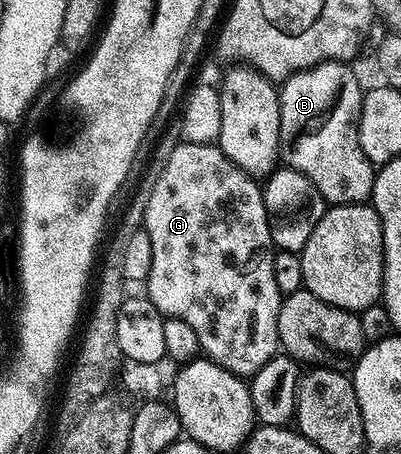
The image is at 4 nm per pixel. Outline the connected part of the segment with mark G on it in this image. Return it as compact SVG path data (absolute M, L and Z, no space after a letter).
M181 141L168 154L168 159L164 162L164 167L160 170L160 175L156 178L156 183L152 186L152 191L148 194L148 203L144 206L144 222L142 228L150 236L150 248L154 248L154 261L150 263L150 276L146 283L146 296L158 308L158 312L165 318L177 318L186 320L190 328L198 336L198 344L201 351L206 355L209 362L216 362L222 368L229 370L231 374L236 374L245 380L251 379L264 364L274 357L280 350L278 340L278 312L282 295L278 288L278 283L274 281L274 256L276 250L272 245L272 233L268 223L268 213L264 203L264 191L258 185L257 179L247 174L244 170L239 170L237 166L229 160L220 150L219 145L206 143L188 143Z

